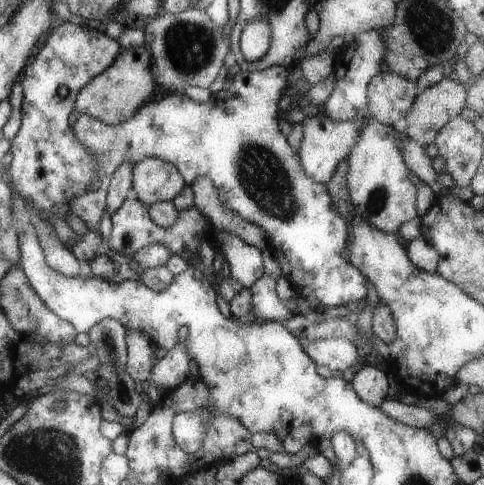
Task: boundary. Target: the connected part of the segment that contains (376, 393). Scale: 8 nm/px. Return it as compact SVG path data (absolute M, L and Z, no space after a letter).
M361 365L351 378L350 385L355 394L372 407L378 407L387 394L387 373L375 365Z

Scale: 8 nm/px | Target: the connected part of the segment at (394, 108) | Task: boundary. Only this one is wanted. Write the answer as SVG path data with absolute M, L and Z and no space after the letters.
M441 65L426 68L415 80L407 80L391 71L374 74L367 85L366 118L391 126L407 114L420 92L443 78L441 71Z

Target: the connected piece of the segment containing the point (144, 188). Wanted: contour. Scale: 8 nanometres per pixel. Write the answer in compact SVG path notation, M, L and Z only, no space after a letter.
M147 157L131 167L131 188L137 200L149 206L158 201L171 201L186 182L179 171L164 160Z

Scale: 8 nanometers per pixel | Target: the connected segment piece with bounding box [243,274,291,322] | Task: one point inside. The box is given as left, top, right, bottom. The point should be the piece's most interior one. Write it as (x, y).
(266, 306)

